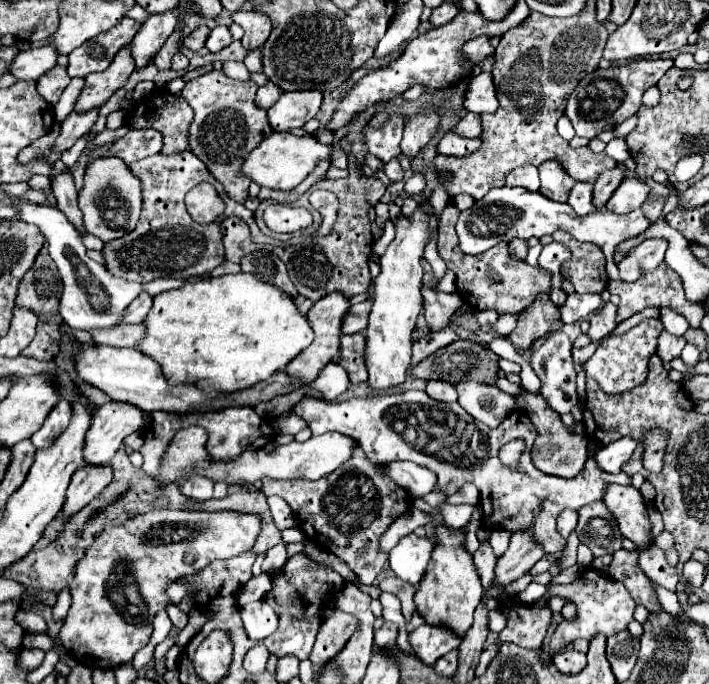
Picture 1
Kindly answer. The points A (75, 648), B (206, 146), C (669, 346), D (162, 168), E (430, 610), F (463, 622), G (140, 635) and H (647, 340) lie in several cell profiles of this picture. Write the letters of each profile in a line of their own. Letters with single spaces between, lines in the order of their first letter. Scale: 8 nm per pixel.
A G
B
C
D
E F
H

